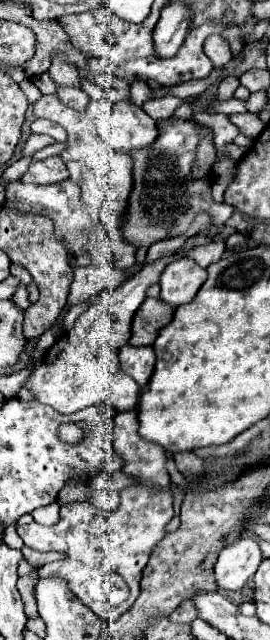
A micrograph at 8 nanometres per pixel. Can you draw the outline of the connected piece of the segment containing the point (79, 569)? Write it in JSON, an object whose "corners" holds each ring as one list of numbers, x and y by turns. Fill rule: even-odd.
{"corners":[[138,407,134,411,122,411,114,417,114,445,116,451,126,461,124,473,130,473,132,477,140,479,140,485,128,487,120,493,122,503,120,509,114,513,104,513,96,509,90,503,70,503,60,507,60,521,56,525,44,527,38,523,18,525,16,531,26,547,32,547,36,551,62,551,66,553,64,561,46,563,40,569,40,577,46,575,58,575,68,581,74,595,80,599,82,589,98,577,104,577,105,573,118,573,124,577,126,585,130,585,130,595,124,603,120,603,116,609,108,609,108,613,97,616,106,623,114,623,124,611,132,607,132,603,138,599,138,585,142,579,142,571,150,559,150,553,154,545,166,535,166,525,174,517,174,507,170,499,170,477,164,469,166,463,166,451,162,447,154,447,152,443,146,443,138,435]]}

